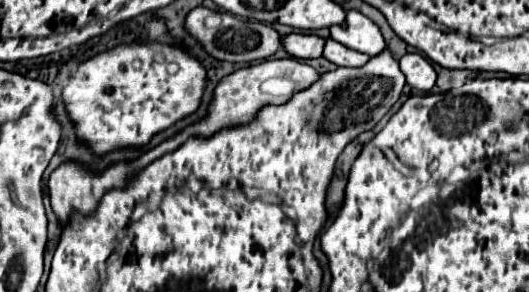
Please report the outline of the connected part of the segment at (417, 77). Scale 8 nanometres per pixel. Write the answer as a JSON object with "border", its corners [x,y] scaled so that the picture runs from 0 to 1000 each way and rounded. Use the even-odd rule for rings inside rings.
{"border":[[[769,182],[758,195],[754,216],[758,216],[762,257],[769,264],[769,284],[781,305],[811,312],[822,291],[826,250],[822,250],[819,223],[803,195],[796,195],[792,182]]]}

